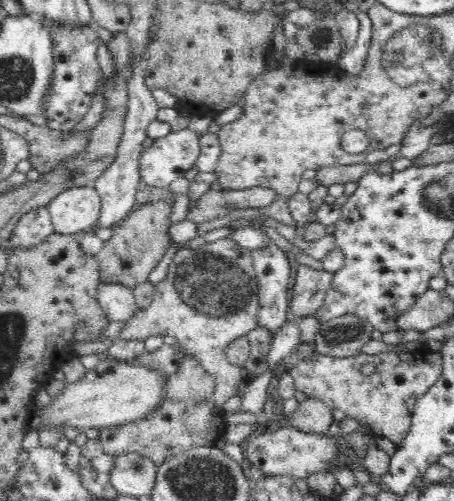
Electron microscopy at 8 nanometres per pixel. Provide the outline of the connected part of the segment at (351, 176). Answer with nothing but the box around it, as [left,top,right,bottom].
[315,153,401,188]

